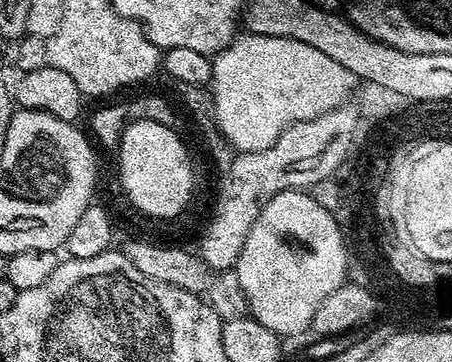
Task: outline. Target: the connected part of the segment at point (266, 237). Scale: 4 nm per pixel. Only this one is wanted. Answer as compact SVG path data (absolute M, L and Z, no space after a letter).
M285 190L268 200L238 257L236 269L249 313L280 336L309 331L316 308L348 282L341 228L335 215L310 194L306 190Z

